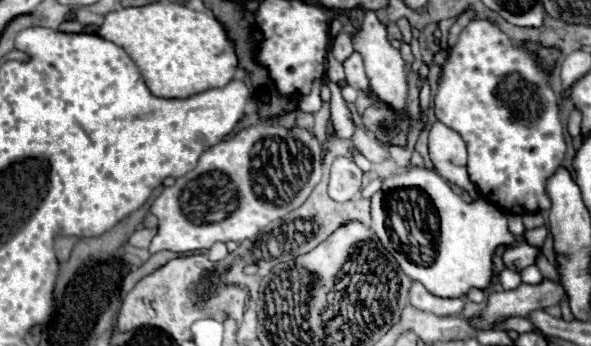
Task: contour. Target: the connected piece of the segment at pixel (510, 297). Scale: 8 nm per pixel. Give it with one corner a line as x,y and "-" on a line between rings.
543,278
539,284
519,284
515,290
501,290
489,294
487,308
479,314
473,324
481,330
489,330
495,322
509,316
527,316
533,310
555,306
563,300
565,290
561,284

